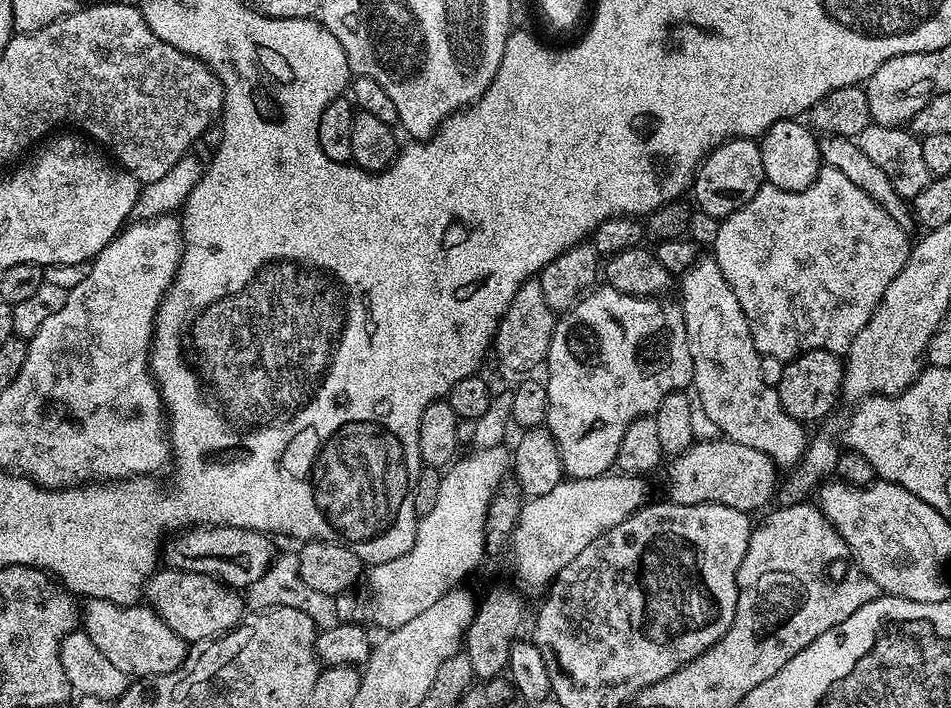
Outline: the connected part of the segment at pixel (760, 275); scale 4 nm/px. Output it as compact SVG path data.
M821 167L814 183L806 186L806 190L797 192L778 190L778 186L765 182L758 190L758 194L754 194L754 198L750 198L750 202L746 202L746 206L742 206L742 210L734 210L734 214L730 214L719 223L717 238L710 248L711 251L716 251L713 252L714 258L722 270L722 278L726 278L730 290L734 290L735 296L738 297L738 306L742 306L742 314L746 314L750 334L754 338L754 346L761 356L778 358L785 362L810 350L846 353L851 345L851 340L870 322L870 318L876 312L891 280L906 266L910 251L909 233L906 229L898 226L898 222L894 222L894 218L890 218L890 214L886 214L886 210L882 210L882 206L878 206L878 202L874 202L866 194L862 194L862 190L858 190L858 186L854 186L854 182L850 182L850 178L844 177L839 170L833 168Z

